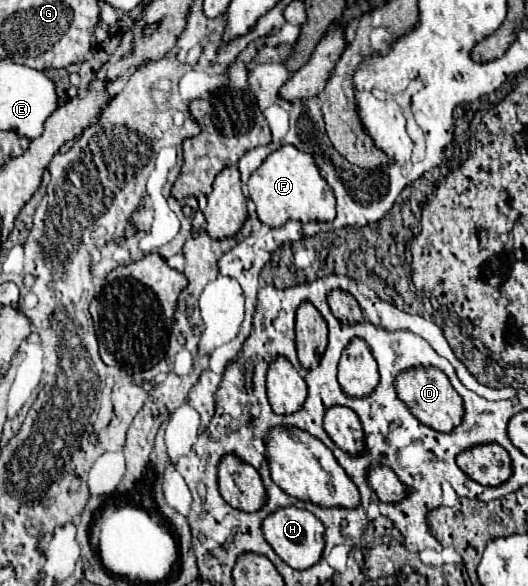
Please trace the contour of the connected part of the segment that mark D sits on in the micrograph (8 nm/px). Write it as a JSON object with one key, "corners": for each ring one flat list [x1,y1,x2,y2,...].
{"corners":[[411,367,397,375,395,379,395,391,399,399,409,407,409,411,427,427,435,431,449,433,453,427,457,427,463,421,463,401,457,395,457,391,451,387,447,375,439,371,437,367]]}

